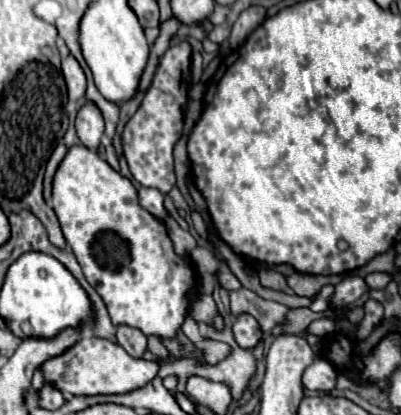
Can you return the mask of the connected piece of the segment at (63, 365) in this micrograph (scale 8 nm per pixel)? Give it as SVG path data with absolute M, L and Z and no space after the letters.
M84 334L74 346L70 346L68 350L64 350L60 356L54 356L46 362L40 364L40 370L44 374L44 382L58 388L60 392L70 392L74 396L96 396L96 394L126 394L132 392L136 388L146 386L150 380L156 378L158 374L158 364L156 362L148 362L148 360L136 360L132 358L120 344L114 344L110 340L98 338L94 334Z

